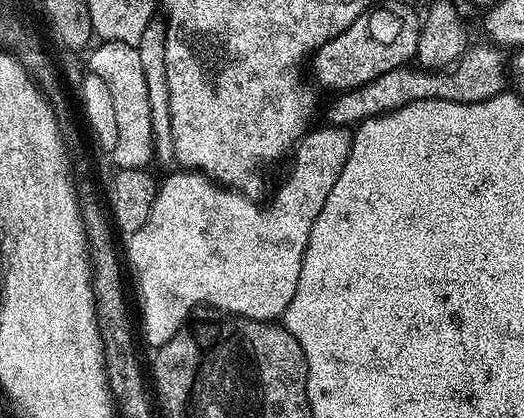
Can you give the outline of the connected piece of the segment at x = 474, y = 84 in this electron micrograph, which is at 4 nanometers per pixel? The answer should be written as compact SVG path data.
M482 44L476 49L475 46L468 48L450 71L424 71L418 67L404 67L385 71L385 75L377 75L377 79L361 87L336 92L332 96L335 98L328 103L322 120L329 125L355 127L360 121L368 121L370 117L379 117L382 113L392 113L411 101L473 103L496 97L505 89L505 57L499 54L502 52L498 48Z

